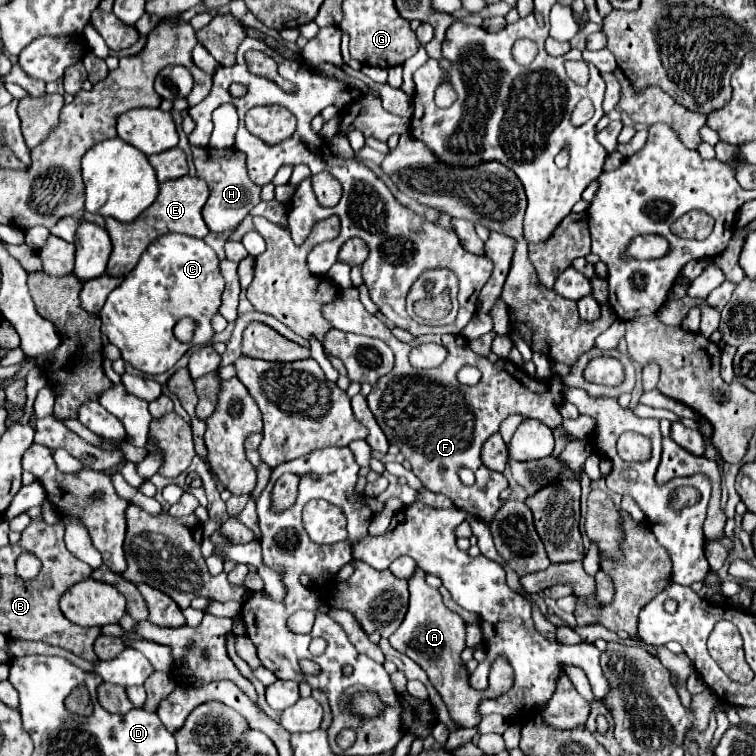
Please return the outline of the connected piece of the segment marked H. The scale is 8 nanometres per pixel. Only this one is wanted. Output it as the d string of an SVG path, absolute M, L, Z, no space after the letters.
M191 146L193 152L193 162L195 162L195 170L197 176L203 178L209 184L211 196L207 200L207 204L203 206L203 220L209 226L211 232L225 232L235 228L249 212L253 206L257 206L261 202L259 192L261 188L255 186L245 170L245 154L239 152L237 148L197 148Z

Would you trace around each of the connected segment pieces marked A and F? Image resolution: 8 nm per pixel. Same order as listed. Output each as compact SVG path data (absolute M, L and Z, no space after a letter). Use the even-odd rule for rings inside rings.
M415 568L415 576L409 580L409 608L403 618L403 624L397 628L397 632L389 638L391 646L403 654L407 654L411 660L415 660L429 676L433 688L441 694L441 698L447 704L447 710L453 718L453 722L459 728L465 726L477 726L481 722L479 716L479 700L487 698L485 690L475 690L467 684L467 666L461 660L461 652L465 650L465 620L451 612L443 600L439 590L431 588L425 582L425 572L421 568Z
M347 288L341 290L339 296L323 306L323 316L327 322L343 332L353 332L353 334L365 334L371 338L383 340L395 354L395 366L389 374L381 376L377 384L373 386L371 394L367 396L367 404L385 432L387 440L395 444L405 460L411 464L413 474L421 480L421 484L431 490L431 492L441 492L453 500L453 504L459 510L465 510L467 514L483 520L485 524L491 524L495 518L495 512L501 508L501 498L499 494L507 488L507 478L501 472L493 472L483 466L479 452L487 436L499 432L499 424L511 416L511 414L523 414L527 418L535 418L549 428L559 428L561 426L561 414L559 414L559 404L563 402L563 392L571 386L575 388L585 388L591 396L621 396L623 392L631 392L635 386L635 370L633 362L623 356L619 350L607 352L607 356L617 358L623 368L625 368L625 380L619 386L599 386L593 382L587 382L583 378L583 370L589 364L589 360L603 356L599 348L591 348L585 352L577 364L571 368L571 374L567 378L553 376L547 382L539 382L531 376L527 376L519 366L513 362L489 362L485 356L475 354L467 340L461 334L429 334L421 336L421 340L435 340L443 342L447 346L449 356L447 360L431 370L415 370L411 368L407 356L409 350L413 348L411 344L405 344L397 340L391 330L373 314L369 314L363 304L359 302L359 292L357 288ZM463 366L475 366L481 370L481 380L475 386L461 384L457 380L457 372ZM469 468L475 472L475 484L465 486L459 480L459 470Z

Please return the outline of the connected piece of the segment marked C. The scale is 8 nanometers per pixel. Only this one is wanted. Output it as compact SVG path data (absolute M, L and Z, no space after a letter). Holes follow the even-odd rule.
M167 234L161 236L159 240L153 240L139 258L139 264L133 268L131 274L123 278L119 288L107 296L107 304L101 308L101 332L105 330L105 336L109 338L111 344L115 344L121 350L121 358L137 368L139 372L147 376L155 376L161 372L167 372L177 364L177 360L189 352L195 346L205 346L213 338L213 328L211 328L211 318L221 306L221 294L225 290L225 280L219 270L219 258L211 246L207 246L203 240L193 238L193 236L183 236L183 234ZM189 316L197 322L195 336L189 344L179 342L173 336L173 326L179 318Z

